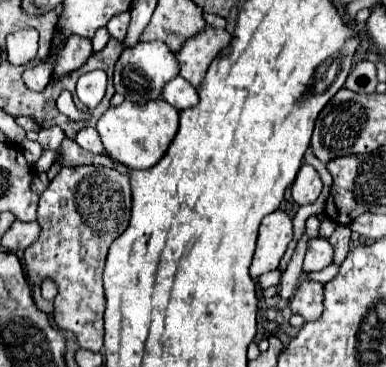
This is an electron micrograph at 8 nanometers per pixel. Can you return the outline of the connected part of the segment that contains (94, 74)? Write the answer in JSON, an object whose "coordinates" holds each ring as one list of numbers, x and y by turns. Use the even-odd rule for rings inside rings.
{"coordinates":[[90,71,78,79,76,85,78,99,84,103,98,103,106,93,106,73,104,71]]}

